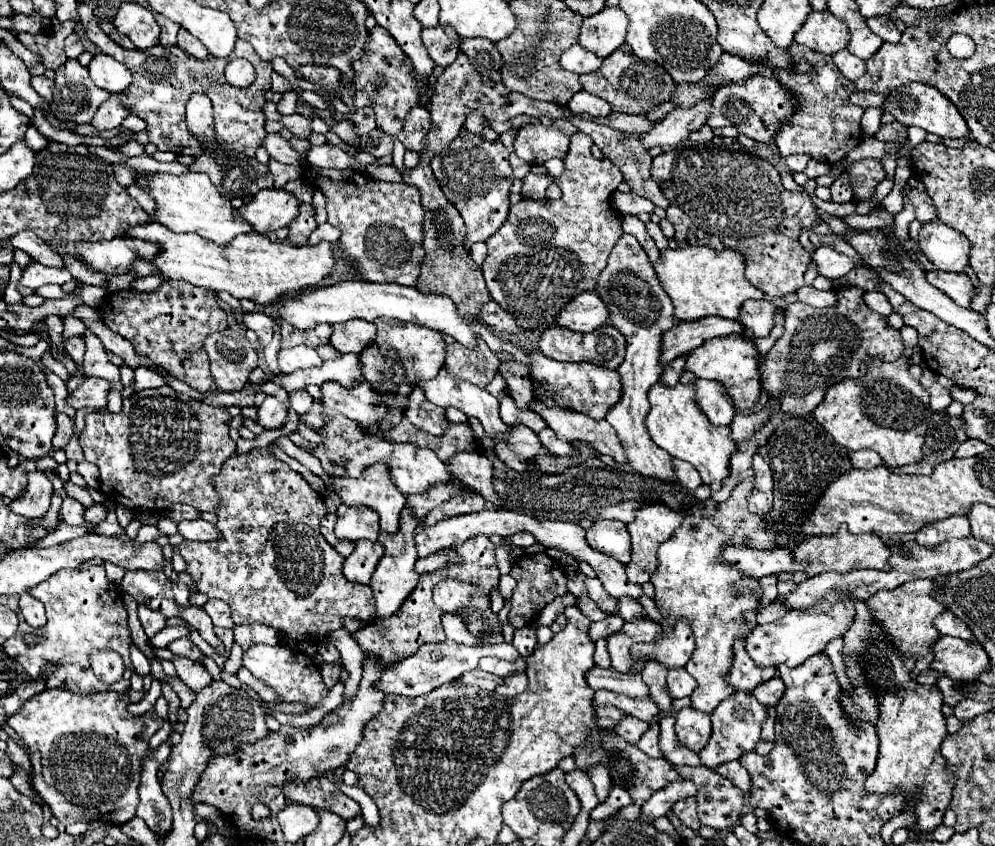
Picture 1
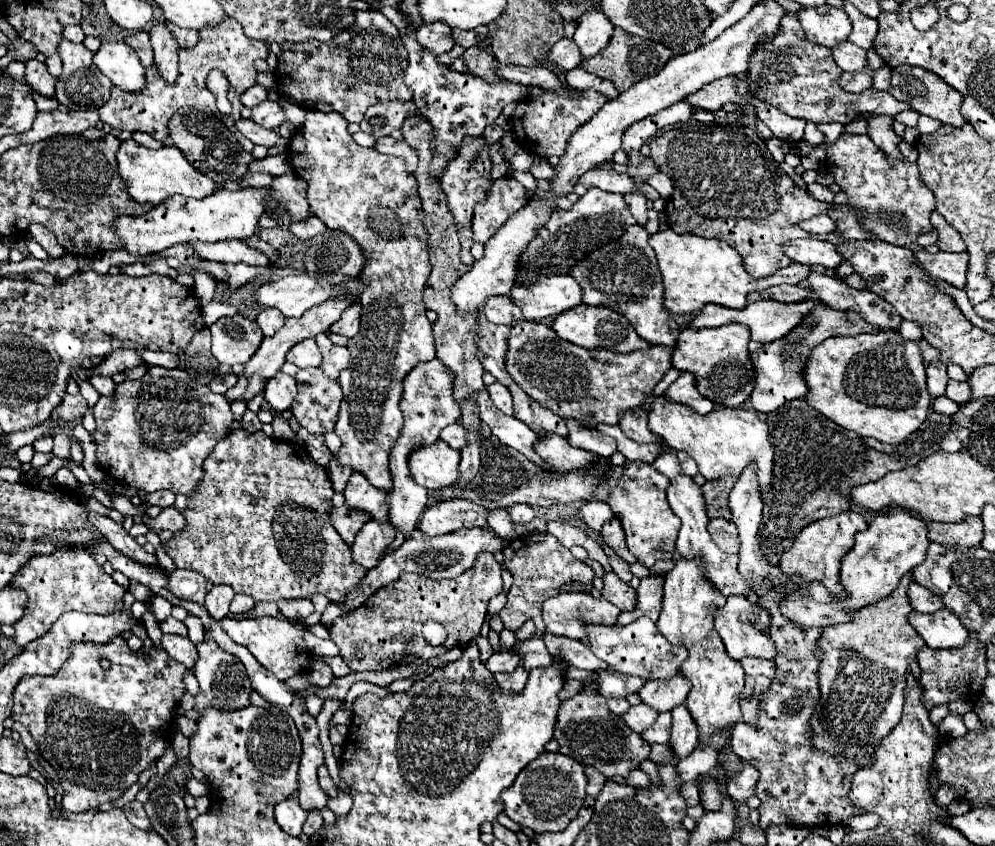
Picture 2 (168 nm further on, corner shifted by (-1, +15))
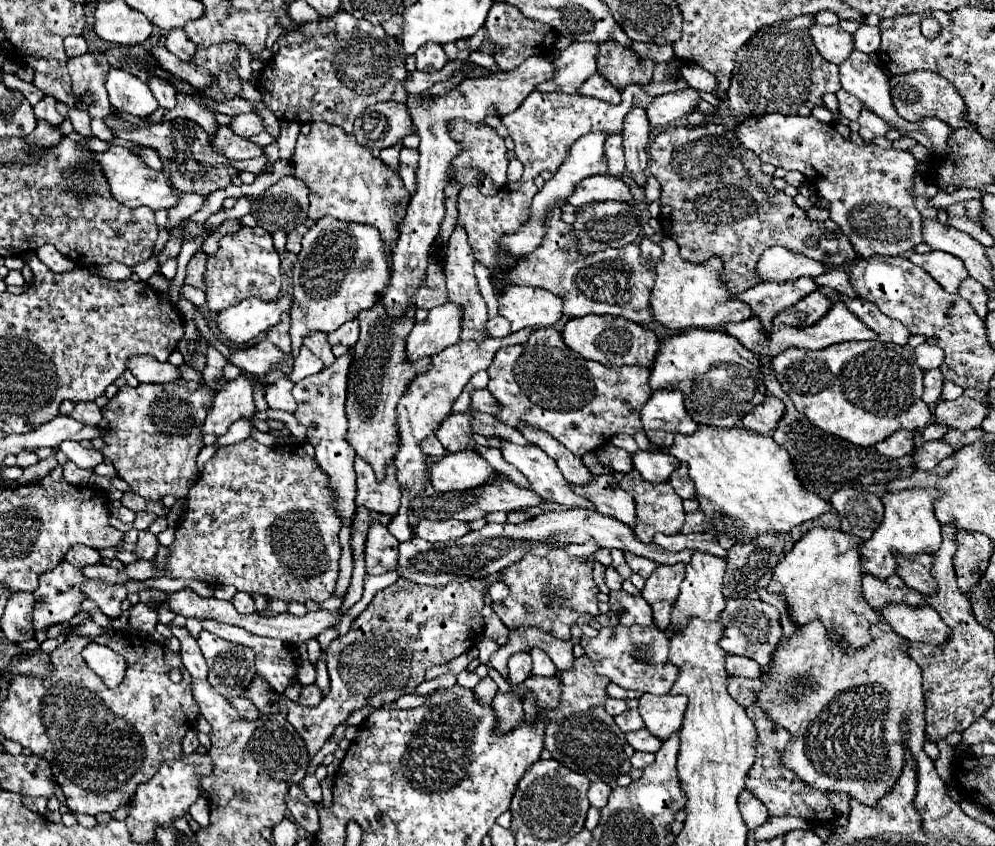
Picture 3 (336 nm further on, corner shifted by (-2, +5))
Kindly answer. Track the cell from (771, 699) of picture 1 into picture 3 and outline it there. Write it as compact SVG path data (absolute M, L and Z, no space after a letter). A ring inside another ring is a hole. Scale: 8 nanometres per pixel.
M727 654L725 656L725 670L733 676L745 676L745 678L759 678L759 664L755 664L751 658Z

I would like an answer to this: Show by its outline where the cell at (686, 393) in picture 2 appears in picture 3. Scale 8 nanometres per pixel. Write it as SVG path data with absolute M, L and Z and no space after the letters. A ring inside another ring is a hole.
M657 390L641 412L643 432L657 446L671 446L675 434L693 434L697 424L689 418L679 390Z

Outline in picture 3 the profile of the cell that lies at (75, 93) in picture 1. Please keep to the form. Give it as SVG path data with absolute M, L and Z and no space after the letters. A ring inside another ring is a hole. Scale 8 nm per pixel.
M83 54L67 60L67 68L73 80L73 94L77 98L77 108L87 110L91 118L105 118L111 112L111 104L107 98L105 82L107 64L105 54Z

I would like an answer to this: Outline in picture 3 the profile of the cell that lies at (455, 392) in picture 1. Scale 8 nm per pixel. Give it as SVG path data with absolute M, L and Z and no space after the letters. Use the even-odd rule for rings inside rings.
M505 442L503 458L529 478L533 490L543 500L549 500L567 508L595 510L591 502L573 494L573 490L569 488L569 482L563 478L555 462L543 450L539 450L539 446L517 446L513 442Z

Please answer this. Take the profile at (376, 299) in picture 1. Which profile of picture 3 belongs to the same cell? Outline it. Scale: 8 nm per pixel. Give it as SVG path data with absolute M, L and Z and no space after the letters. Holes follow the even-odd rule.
M247 298L237 306L229 306L217 314L217 328L223 338L233 344L249 344L253 338L267 332L281 320L283 312L291 312L291 298L277 298L273 302L263 302L259 298Z

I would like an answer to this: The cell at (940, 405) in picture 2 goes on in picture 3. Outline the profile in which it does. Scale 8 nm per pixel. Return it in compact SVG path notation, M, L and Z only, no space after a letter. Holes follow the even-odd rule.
M929 424L925 430L923 430L923 440L939 440L939 438L943 438L943 434L947 432L947 428L945 426L939 426L939 424Z

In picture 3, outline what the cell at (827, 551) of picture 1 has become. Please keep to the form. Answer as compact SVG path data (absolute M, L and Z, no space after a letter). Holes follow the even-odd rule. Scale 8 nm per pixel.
M813 528L809 532L805 532L795 546L791 548L791 552L787 552L783 556L783 560L775 566L773 570L773 578L767 586L767 590L771 594L781 594L785 598L787 610L793 618L793 622L797 626L805 626L807 622L819 620L825 628L829 638L835 644L849 644L849 650L859 650L867 644L871 644L871 634L869 634L869 626L879 622L879 614L875 610L871 610L871 606L867 606L865 598L861 596L859 584L861 584L861 562L859 562L859 538L851 536L851 534L843 534L841 530L829 530L829 528Z

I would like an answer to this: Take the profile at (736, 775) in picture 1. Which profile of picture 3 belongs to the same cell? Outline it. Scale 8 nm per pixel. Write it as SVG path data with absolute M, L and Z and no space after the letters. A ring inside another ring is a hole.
M743 790L739 794L739 810L741 810L741 816L749 830L755 830L769 818L765 804L759 802L755 796L751 796L751 792L747 792L747 790Z

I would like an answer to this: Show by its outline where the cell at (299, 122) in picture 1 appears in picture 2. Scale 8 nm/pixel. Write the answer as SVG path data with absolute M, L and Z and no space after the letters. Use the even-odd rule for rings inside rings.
M266 100L252 110L252 120L262 124L264 128L278 128L282 122L288 122L288 116L278 102Z

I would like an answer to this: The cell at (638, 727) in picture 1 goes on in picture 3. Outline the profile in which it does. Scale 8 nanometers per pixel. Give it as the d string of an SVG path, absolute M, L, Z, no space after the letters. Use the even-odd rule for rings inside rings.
M607 698L607 702L605 702L605 710L607 710L611 716L619 716L621 712L625 712L625 710L627 710L627 704L625 704L625 700Z

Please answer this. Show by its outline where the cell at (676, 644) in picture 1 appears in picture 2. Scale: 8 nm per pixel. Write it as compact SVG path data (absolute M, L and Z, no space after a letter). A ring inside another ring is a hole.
M638 618L636 622L628 626L590 626L588 628L588 640L590 640L590 650L610 664L610 668L630 674L630 676L640 676L646 680L656 680L656 678L672 678L680 664L686 660L688 652L684 646L674 646L670 644L662 632L658 632L656 624L650 618Z

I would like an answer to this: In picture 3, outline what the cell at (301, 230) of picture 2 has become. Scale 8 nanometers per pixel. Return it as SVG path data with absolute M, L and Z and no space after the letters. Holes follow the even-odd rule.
M297 226L295 230L291 230L291 232L287 234L287 244L285 244L285 250L287 250L287 252L297 254L297 252L301 250L301 238L305 236L305 232L307 232L307 226Z

